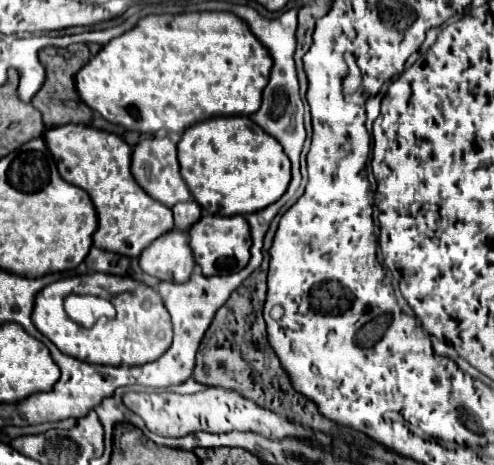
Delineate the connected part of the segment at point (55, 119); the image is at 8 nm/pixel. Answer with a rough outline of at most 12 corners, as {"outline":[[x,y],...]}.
{"outline":[[42,55],[46,81],[32,105],[46,127],[92,119],[74,89],[74,57]]}

